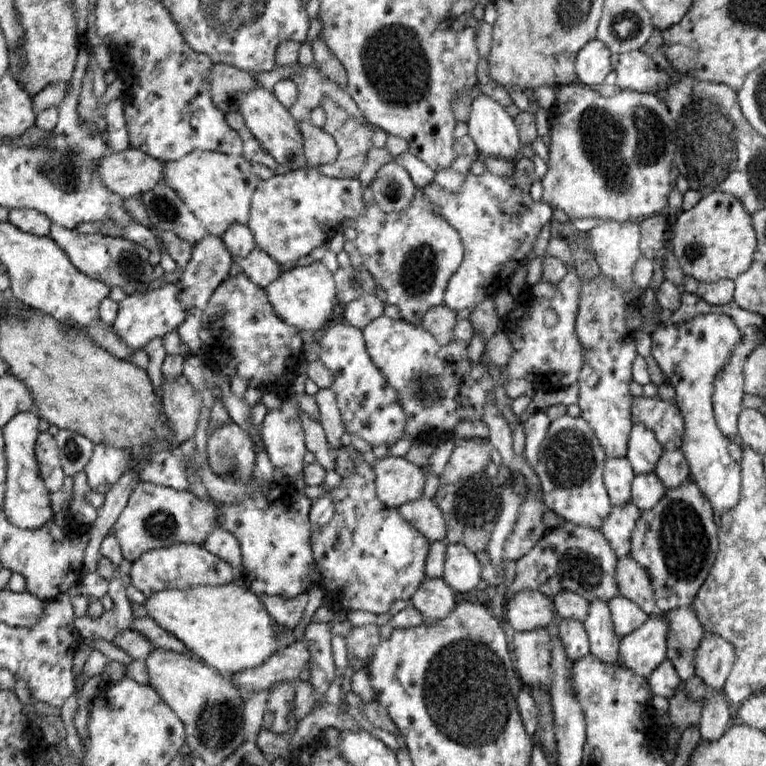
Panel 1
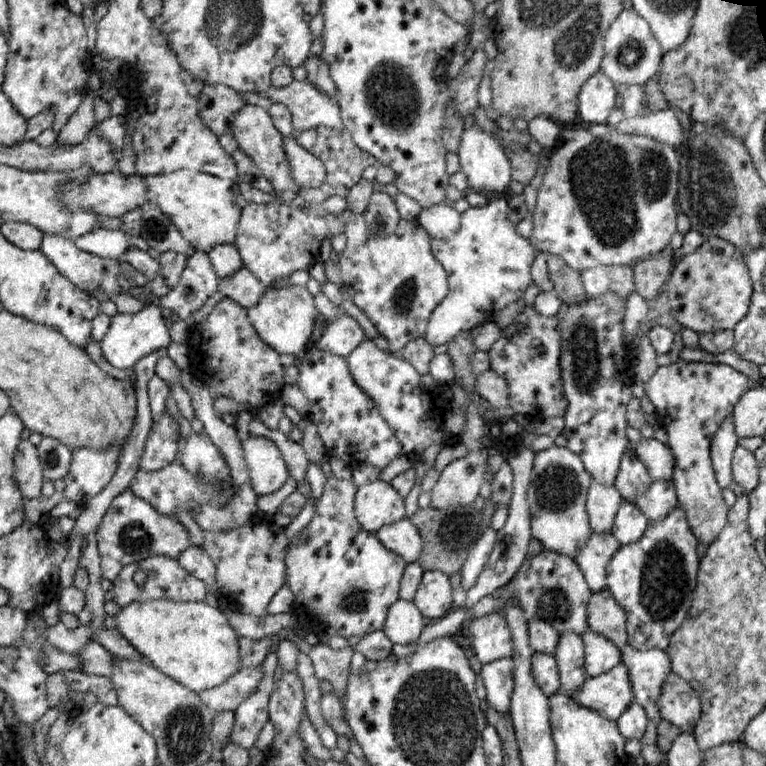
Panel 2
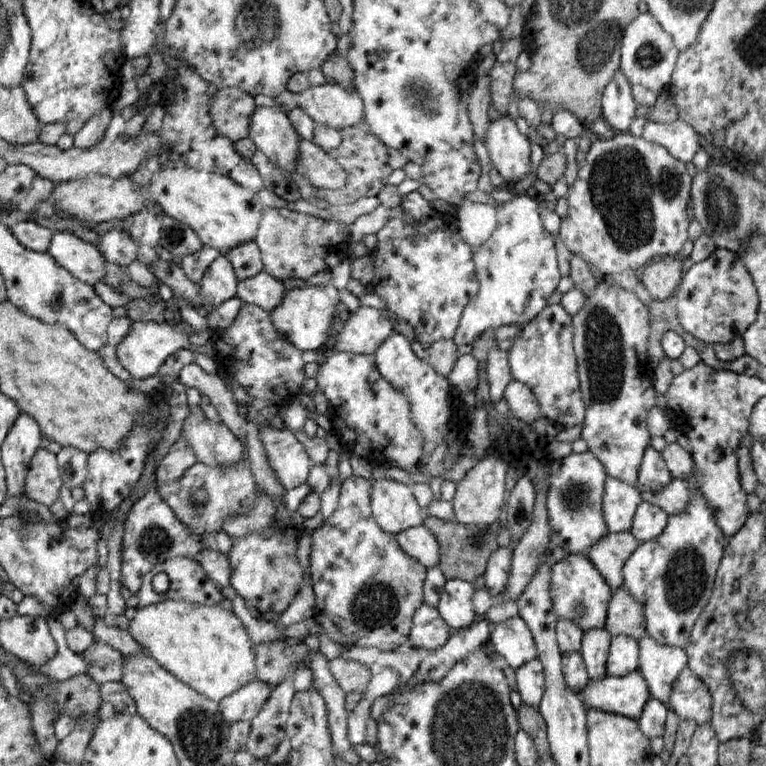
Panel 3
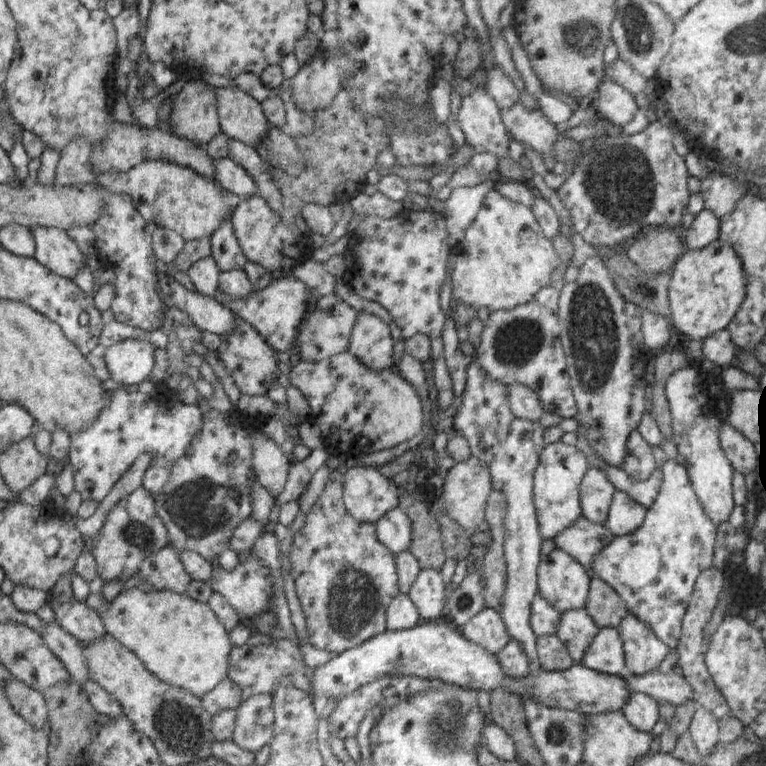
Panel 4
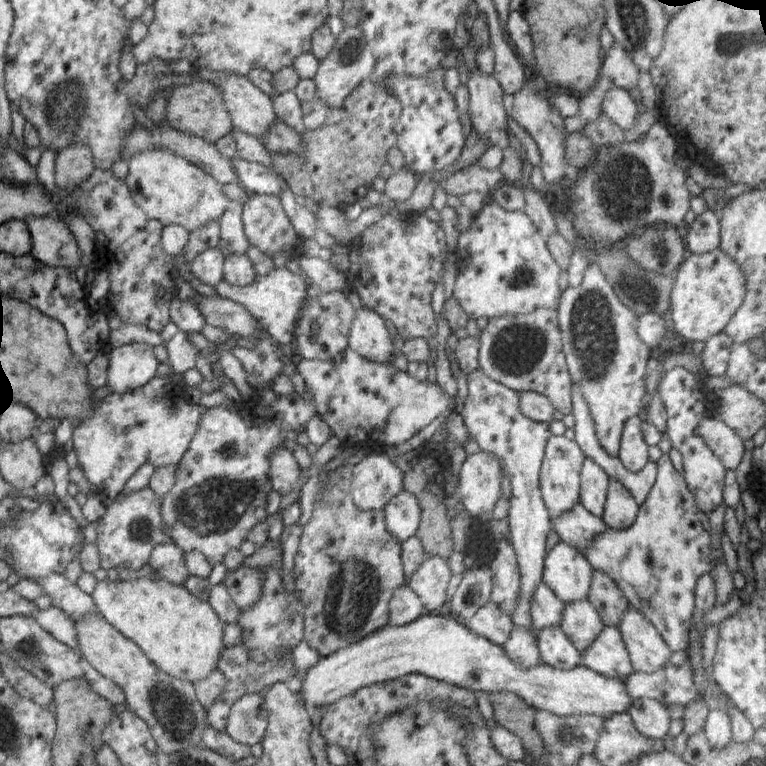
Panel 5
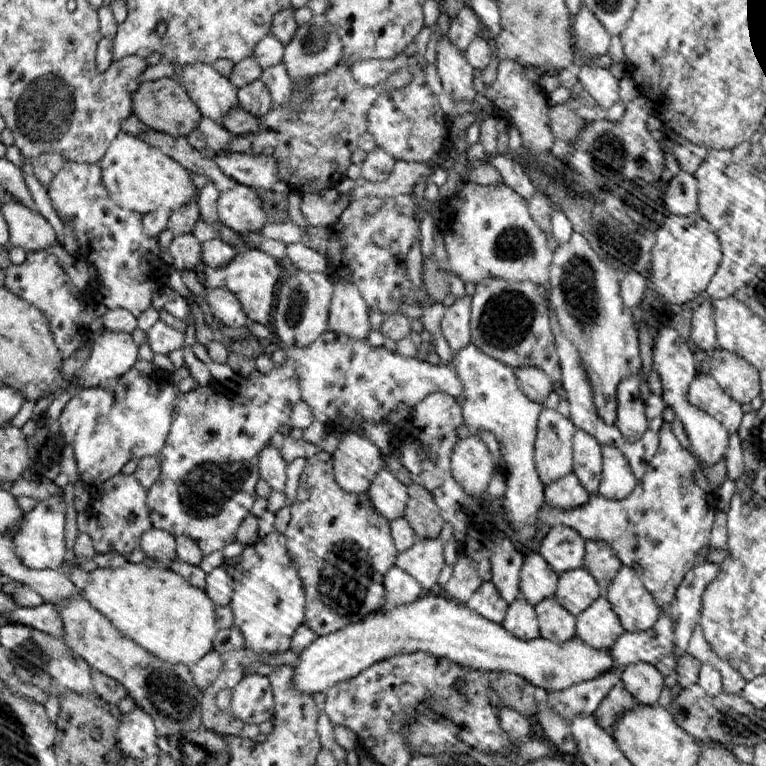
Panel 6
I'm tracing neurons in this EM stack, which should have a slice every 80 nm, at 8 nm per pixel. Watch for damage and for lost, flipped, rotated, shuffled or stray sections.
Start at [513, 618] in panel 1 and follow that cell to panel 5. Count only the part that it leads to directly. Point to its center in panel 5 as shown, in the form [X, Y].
[490, 622]

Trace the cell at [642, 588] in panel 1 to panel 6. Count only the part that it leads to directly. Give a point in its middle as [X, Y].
[602, 562]

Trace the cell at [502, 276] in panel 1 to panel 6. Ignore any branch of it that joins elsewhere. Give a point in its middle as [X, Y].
[488, 232]

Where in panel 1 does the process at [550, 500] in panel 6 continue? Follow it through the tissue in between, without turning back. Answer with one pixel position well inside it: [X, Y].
[619, 528]

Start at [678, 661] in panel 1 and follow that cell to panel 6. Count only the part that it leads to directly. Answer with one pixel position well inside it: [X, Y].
[639, 611]

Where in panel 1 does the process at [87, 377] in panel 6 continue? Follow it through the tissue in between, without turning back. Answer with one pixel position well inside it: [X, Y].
[141, 318]

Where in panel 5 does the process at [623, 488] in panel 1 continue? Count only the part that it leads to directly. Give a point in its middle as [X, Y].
[595, 480]

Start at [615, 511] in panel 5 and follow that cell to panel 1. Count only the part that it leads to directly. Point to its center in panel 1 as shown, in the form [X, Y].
[647, 490]

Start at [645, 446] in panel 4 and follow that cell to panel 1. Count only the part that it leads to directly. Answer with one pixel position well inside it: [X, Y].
[645, 451]

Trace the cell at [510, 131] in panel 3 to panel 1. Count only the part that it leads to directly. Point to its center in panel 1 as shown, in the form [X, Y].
[495, 133]

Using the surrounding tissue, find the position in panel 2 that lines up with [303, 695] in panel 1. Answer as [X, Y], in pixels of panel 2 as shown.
[272, 713]

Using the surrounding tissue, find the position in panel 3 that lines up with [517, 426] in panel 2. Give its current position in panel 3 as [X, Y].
[532, 436]

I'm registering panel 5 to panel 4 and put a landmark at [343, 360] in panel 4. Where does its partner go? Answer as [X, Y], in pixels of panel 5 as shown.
[347, 357]

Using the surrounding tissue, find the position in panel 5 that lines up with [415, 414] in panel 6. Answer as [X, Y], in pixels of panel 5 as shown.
[431, 431]

